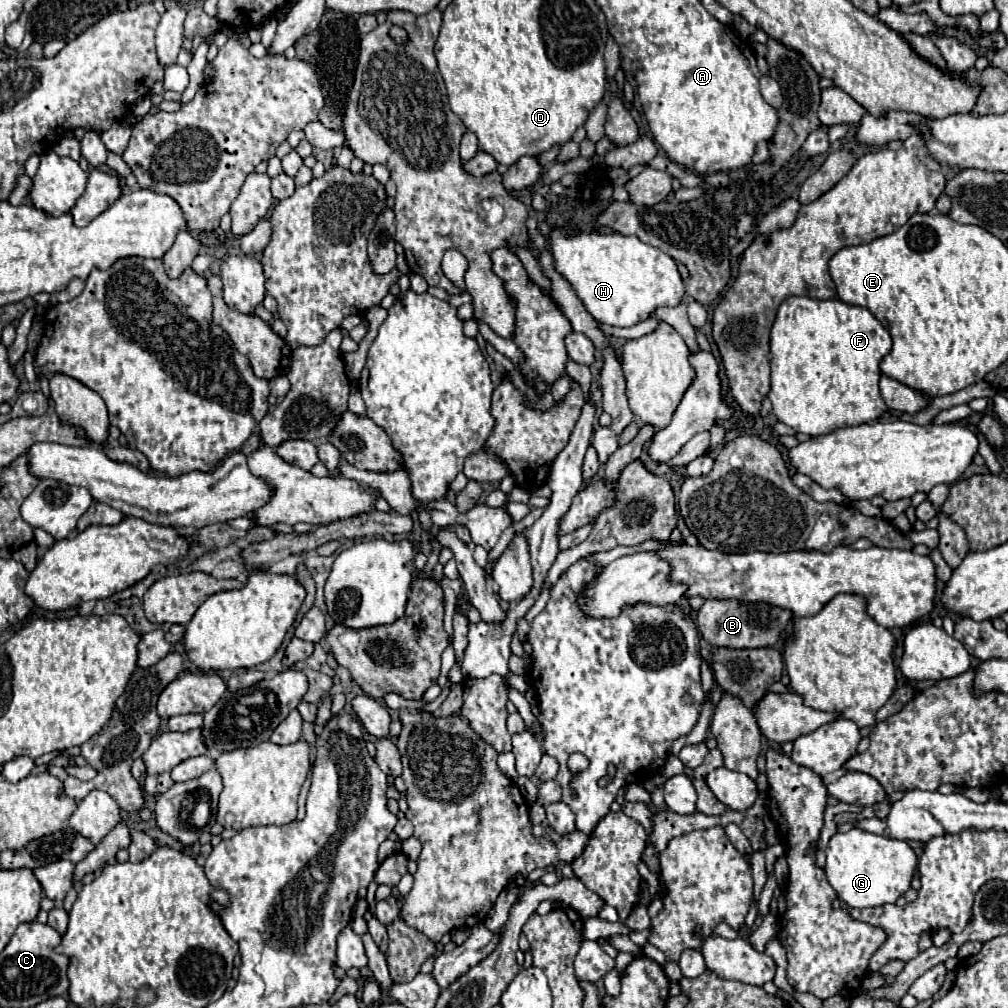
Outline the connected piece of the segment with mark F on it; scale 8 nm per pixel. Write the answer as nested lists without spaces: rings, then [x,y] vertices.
[[[787,297],[771,329],[771,391],[773,413],[797,433],[823,435],[837,427],[869,423],[887,411],[879,393],[879,363],[891,351],[889,331],[865,307],[847,305],[839,299],[819,301],[811,297]]]

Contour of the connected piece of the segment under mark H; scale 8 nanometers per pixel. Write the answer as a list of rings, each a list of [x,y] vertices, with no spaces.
[[[551,227],[549,249],[555,271],[563,275],[581,299],[585,309],[605,325],[631,327],[653,313],[657,307],[673,307],[685,297],[685,287],[677,263],[663,251],[641,243],[635,235],[579,231]]]

